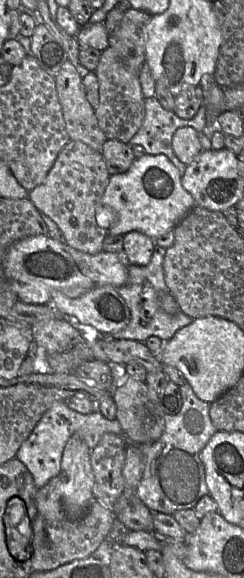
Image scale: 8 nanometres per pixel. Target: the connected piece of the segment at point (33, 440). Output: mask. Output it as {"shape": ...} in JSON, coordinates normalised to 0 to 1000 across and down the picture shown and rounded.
{"shape":[[[234,694],[217,697],[217,701],[180,715],[180,718],[152,732],[119,756],[90,766],[90,770],[70,780],[66,792],[115,810],[115,813],[135,824],[148,843],[160,846],[172,844],[184,837],[193,837],[213,827],[246,820],[258,780],[287,756],[328,756],[352,765],[361,775],[369,779],[381,779],[398,772],[418,753],[426,753],[430,749],[467,749],[475,753],[504,754],[504,758],[525,766],[533,766],[508,754],[504,744],[480,725],[439,725],[402,708],[377,715],[336,716],[287,708],[262,694]]]}

